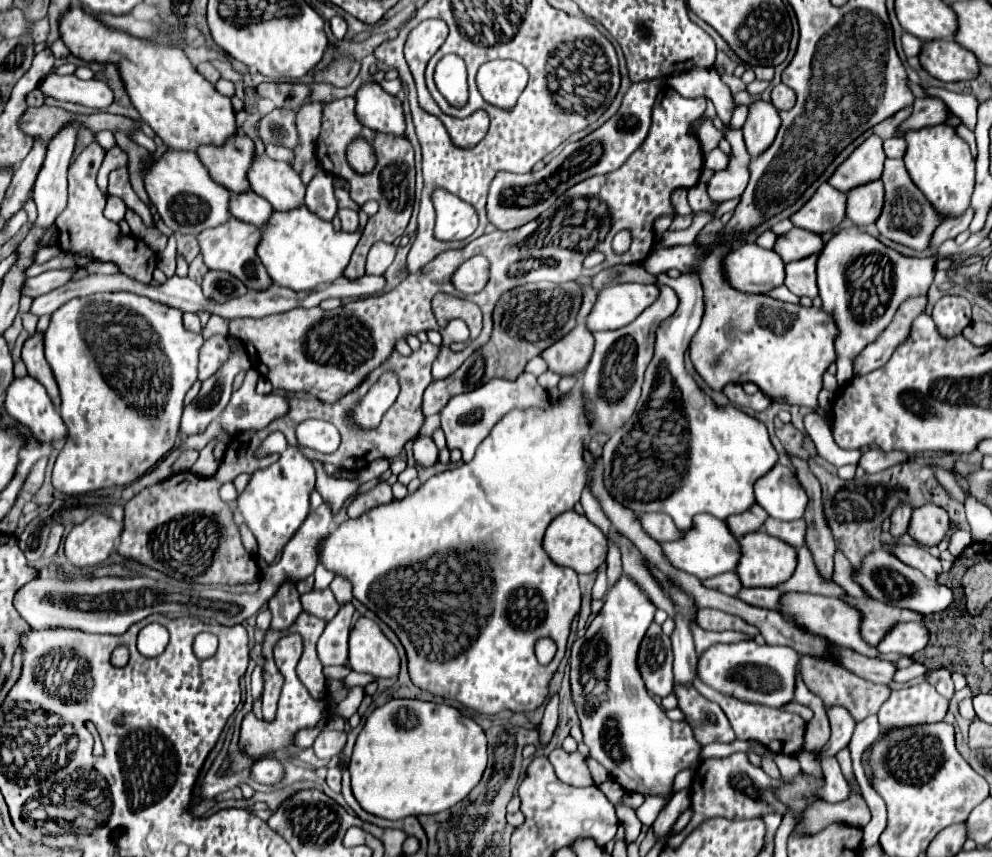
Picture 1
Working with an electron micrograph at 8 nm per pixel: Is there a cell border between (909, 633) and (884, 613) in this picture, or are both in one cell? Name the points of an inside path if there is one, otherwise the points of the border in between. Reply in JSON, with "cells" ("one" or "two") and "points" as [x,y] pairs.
{"cells":"two","points":[[877,646],[883,640],[883,637],[886,637],[887,633],[889,633],[889,631],[892,628],[894,628],[895,625],[908,622],[925,624]]}

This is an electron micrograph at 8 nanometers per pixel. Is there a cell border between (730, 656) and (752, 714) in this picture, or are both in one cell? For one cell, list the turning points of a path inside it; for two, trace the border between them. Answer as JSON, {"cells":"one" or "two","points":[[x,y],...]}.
{"cells":"two","points":[[697,677],[704,684],[711,686],[716,692],[737,698],[746,704],[759,704],[760,706],[780,709]]}

